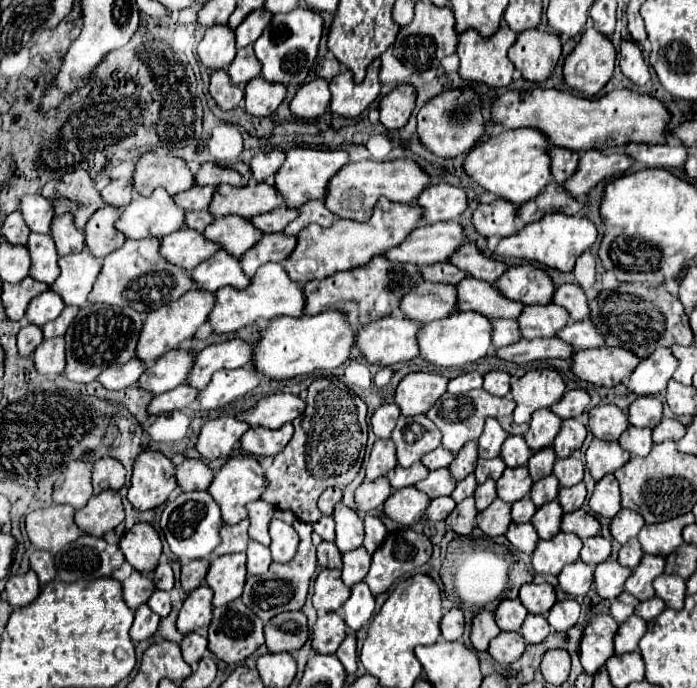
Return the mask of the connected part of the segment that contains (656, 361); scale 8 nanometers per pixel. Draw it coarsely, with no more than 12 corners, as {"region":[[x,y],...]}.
{"region":[[656,349],[628,377],[628,391],[660,395],[678,359]]}

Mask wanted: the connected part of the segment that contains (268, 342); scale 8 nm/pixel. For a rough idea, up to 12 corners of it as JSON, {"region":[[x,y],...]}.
{"region":[[340,313],[276,317],[252,367],[270,381],[340,367],[354,331]]}

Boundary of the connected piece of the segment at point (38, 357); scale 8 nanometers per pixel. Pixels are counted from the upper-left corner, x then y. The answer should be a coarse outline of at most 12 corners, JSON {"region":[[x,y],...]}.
{"region":[[64,337],[46,339],[34,351],[40,375],[62,373]]}

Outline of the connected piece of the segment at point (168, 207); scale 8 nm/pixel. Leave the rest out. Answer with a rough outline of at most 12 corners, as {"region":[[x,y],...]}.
{"region":[[162,189],[124,207],[114,227],[128,239],[164,237],[184,211]]}

